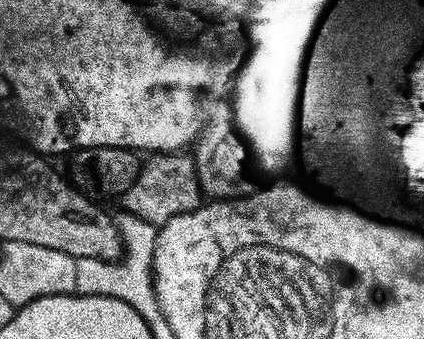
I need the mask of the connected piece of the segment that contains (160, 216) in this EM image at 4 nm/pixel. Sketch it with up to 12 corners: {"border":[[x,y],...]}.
{"border":[[154,153],[124,209],[160,224],[202,205],[188,153]]}

